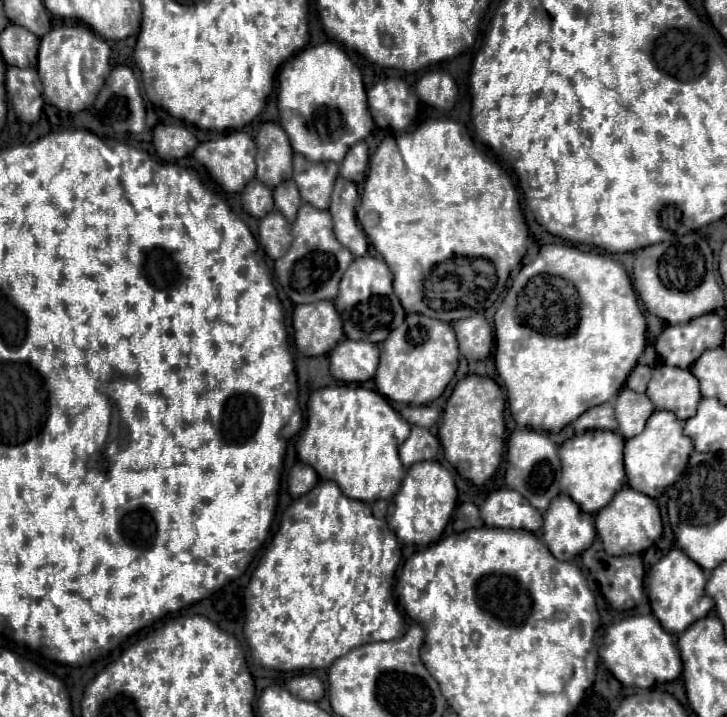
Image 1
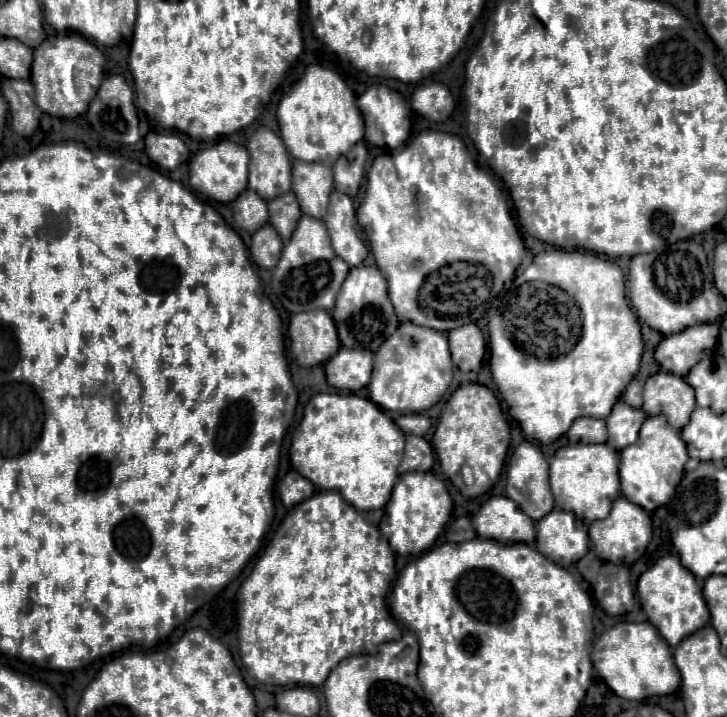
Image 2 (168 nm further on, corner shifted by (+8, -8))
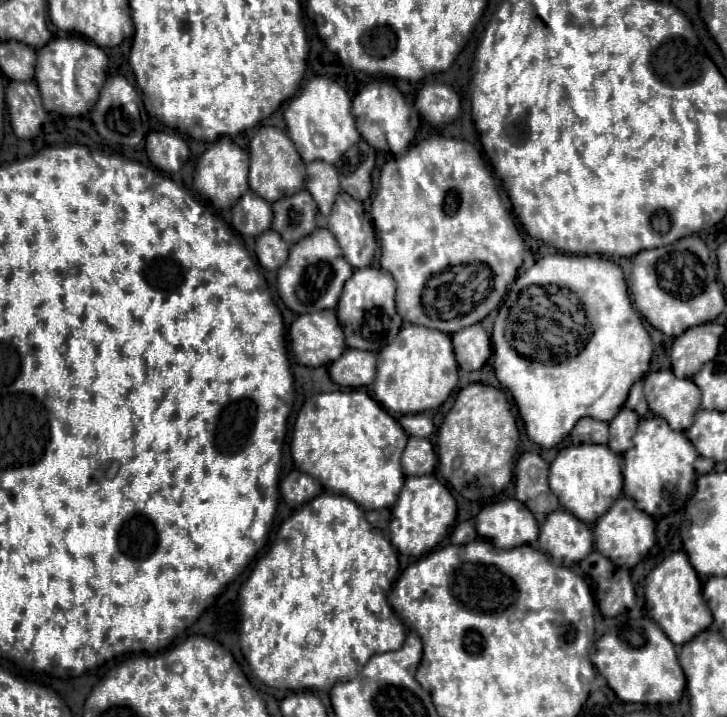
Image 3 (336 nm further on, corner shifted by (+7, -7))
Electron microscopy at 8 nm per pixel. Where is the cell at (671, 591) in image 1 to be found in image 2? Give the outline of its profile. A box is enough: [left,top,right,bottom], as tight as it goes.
[637,556,711,646]

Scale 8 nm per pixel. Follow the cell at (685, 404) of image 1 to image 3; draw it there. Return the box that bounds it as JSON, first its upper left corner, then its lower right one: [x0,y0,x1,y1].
[644,369,700,431]

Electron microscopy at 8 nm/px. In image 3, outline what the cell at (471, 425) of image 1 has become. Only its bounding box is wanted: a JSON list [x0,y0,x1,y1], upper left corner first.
[438,383,518,501]

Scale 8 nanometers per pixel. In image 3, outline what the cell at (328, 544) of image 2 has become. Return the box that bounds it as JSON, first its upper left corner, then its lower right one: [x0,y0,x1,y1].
[239,493,406,691]

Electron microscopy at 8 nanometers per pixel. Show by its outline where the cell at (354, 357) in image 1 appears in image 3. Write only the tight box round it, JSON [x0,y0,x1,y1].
[330,349,376,387]

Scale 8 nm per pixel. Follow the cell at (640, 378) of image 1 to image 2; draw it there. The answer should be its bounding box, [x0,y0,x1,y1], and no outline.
[621,380,643,408]

